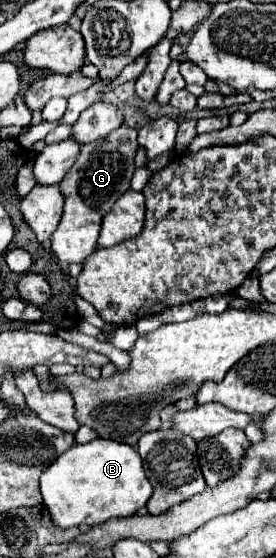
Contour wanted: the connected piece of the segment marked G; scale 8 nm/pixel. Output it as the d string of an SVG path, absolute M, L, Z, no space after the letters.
M119 126L99 144L91 142L81 148L75 166L61 180L61 190L65 196L63 218L59 228L51 238L51 250L61 260L61 264L83 264L87 256L97 250L97 236L101 230L103 216L113 208L115 200L129 190L131 174L135 172L135 150L137 150L137 130L129 126Z

